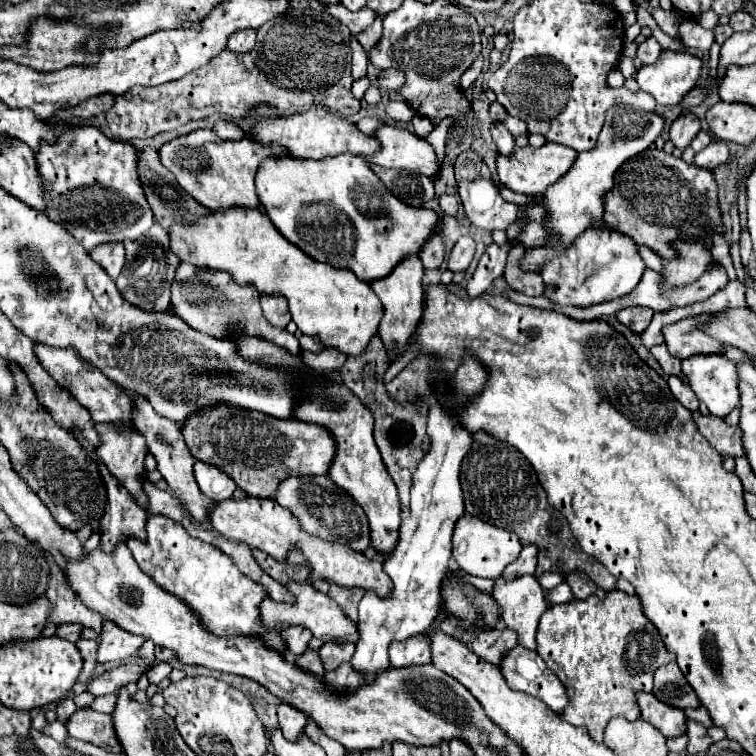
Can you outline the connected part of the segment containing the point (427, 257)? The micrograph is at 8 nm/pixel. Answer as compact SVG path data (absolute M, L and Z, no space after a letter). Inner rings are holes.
M432 235L428 239L428 243L422 247L420 251L420 259L422 259L422 265L426 269L440 269L444 265L444 259L446 259L446 251L444 251L444 243L440 239L440 235Z

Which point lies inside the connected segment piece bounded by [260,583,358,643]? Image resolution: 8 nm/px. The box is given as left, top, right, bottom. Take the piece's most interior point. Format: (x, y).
(318, 612)

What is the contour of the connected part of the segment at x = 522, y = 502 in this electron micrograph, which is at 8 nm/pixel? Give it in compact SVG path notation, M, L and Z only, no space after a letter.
M478 431L474 435L472 449L462 461L460 483L464 489L464 505L470 515L516 533L522 545L538 545L538 567L534 577L540 577L546 571L568 575L574 569L580 569L604 591L612 591L616 587L616 577L610 575L600 561L588 557L580 549L564 515L556 511L554 517L554 509L546 501L546 491L542 489L536 471L518 449Z

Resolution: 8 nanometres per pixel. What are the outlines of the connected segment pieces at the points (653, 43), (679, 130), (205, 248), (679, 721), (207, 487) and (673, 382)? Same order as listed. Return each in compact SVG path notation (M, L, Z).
M648 37L644 43L638 45L636 55L638 55L638 59L640 59L642 63L654 63L656 57L658 57L658 53L660 53L660 49L662 49L662 47L658 45L658 41L656 41L654 37Z
M682 113L670 125L670 141L678 149L686 149L698 131L700 131L700 119L694 113Z
M232 207L228 211L214 211L196 225L176 225L170 231L170 243L180 261L228 271L236 283L252 283L260 293L284 295L298 329L304 335L318 337L324 347L358 357L378 333L384 307L370 283L364 283L348 269L336 269L308 257L284 239L260 209L246 211L244 207Z
M636 693L638 705L642 709L642 719L658 727L664 737L678 737L686 731L686 717L682 709L670 707L658 701L652 693Z
M196 461L194 463L194 477L196 477L200 491L214 501L230 499L236 489L236 483L232 483L232 479L228 479L228 475L224 475L224 471L220 471L218 467L212 467L208 463Z
M672 375L672 377L668 379L668 385L670 385L674 397L676 397L688 411L696 411L696 409L698 409L698 399L696 399L694 391L692 391L686 383L682 383L680 377Z

